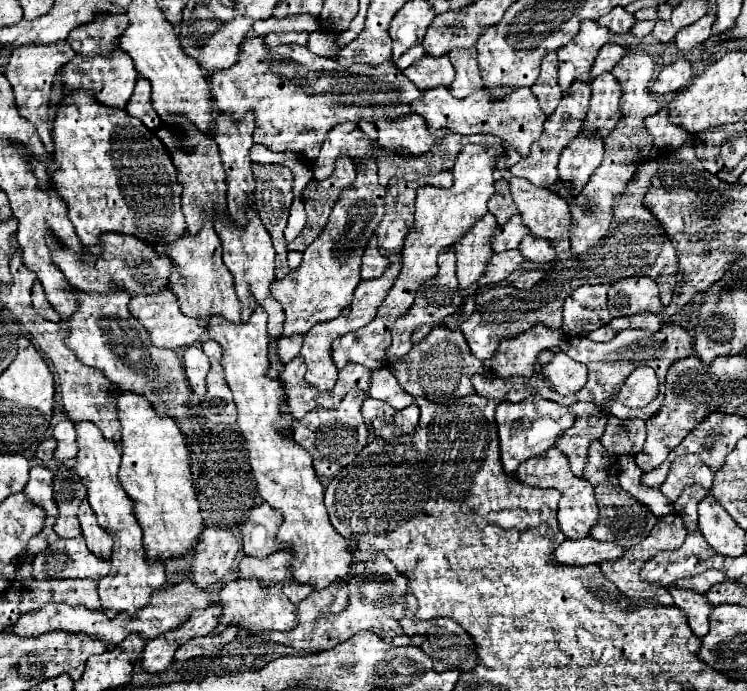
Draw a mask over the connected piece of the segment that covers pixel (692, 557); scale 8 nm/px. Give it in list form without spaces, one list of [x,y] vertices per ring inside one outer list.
[[[686,524],[686,530],[688,538],[684,540],[684,544],[676,550],[660,552],[656,554],[656,558],[648,560],[640,570],[640,578],[644,578],[646,582],[670,586],[680,578],[696,576],[710,568],[722,570],[726,574],[726,556],[714,552],[708,546],[696,524]]]

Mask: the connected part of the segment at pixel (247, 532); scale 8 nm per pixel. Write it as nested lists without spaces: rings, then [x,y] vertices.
[[[267,502],[252,506],[248,516],[238,522],[244,540],[244,552],[254,558],[264,558],[276,550],[282,550],[282,546],[276,542],[276,530],[282,521],[282,514]]]

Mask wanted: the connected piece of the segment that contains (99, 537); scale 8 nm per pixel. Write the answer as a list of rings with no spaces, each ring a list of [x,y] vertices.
[[[86,498],[80,504],[78,520],[80,520],[82,534],[86,538],[88,548],[94,554],[102,556],[102,558],[110,558],[110,554],[112,554],[112,536],[106,530],[100,530],[98,522],[96,522],[96,514],[92,514],[92,508],[88,506],[88,500]]]

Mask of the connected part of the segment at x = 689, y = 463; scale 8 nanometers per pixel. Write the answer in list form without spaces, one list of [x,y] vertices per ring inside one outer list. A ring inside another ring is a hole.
[[[682,456],[672,462],[670,474],[668,474],[666,482],[660,486],[660,492],[670,502],[674,502],[686,486],[698,484],[708,490],[712,486],[712,480],[714,480],[714,472],[710,468],[706,468],[706,464],[702,464],[698,456]]]

